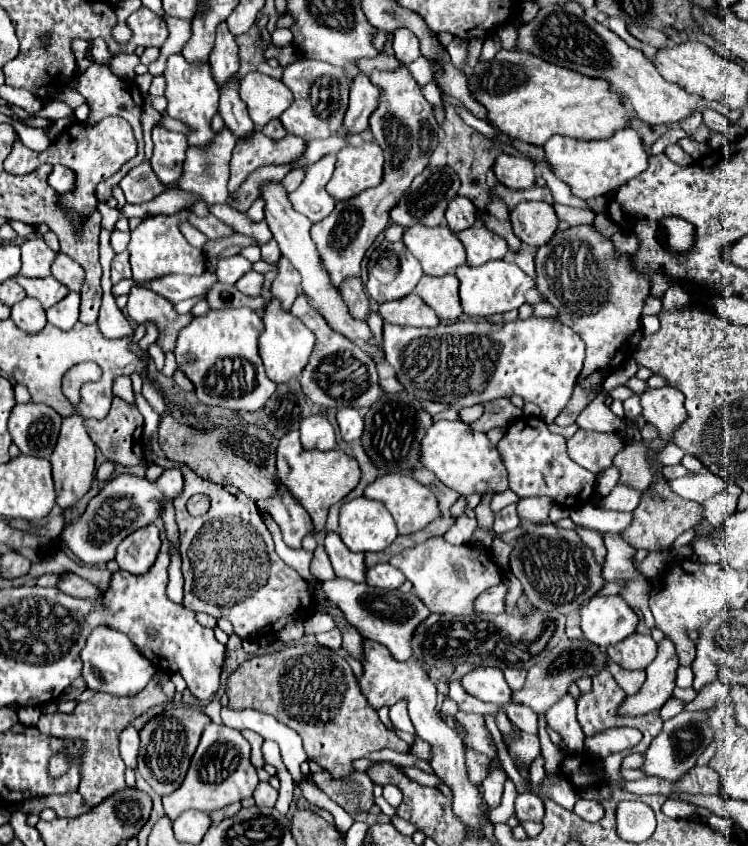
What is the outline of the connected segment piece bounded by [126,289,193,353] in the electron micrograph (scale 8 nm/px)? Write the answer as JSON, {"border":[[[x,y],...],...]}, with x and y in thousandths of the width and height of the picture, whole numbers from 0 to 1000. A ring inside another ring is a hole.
{"border":[[[176,342],[171,349],[168,368],[171,368],[176,379],[203,382],[211,387],[209,408],[219,417],[233,415],[238,391],[243,387],[249,387],[254,382],[254,377],[258,377],[254,370],[249,370],[249,372],[235,370],[235,365],[227,356],[222,356],[219,351],[214,351],[211,346],[203,346],[198,342]],[[219,403],[233,405],[233,408],[219,408]]]}

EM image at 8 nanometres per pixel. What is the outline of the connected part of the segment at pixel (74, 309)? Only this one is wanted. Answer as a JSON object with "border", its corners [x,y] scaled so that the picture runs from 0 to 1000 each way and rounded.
{"border":[[[94,344],[83,356],[70,361],[70,365],[61,365],[64,382],[91,391],[104,379],[104,363],[107,363],[107,349]]]}

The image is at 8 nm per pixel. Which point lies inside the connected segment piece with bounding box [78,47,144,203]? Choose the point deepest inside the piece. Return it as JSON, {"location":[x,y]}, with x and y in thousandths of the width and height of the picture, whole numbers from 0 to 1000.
{"location":[142,111]}

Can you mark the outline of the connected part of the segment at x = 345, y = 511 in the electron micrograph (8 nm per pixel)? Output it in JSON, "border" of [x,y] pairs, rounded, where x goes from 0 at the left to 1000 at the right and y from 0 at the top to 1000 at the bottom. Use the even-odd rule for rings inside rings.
{"border":[[[476,587],[455,602],[455,635],[471,651],[511,651],[532,635],[529,618],[508,592]]]}

